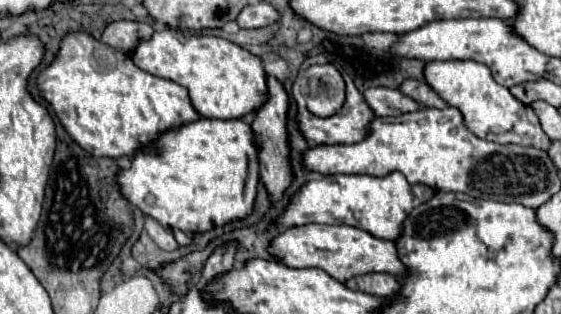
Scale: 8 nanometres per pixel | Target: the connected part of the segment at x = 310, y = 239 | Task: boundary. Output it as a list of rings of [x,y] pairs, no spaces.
[[[305,224],[293,226],[277,234],[269,244],[269,254],[291,268],[321,268],[331,278],[347,282],[357,274],[367,272],[389,272],[393,276],[403,276],[405,266],[397,258],[395,244],[391,240],[379,240],[365,230],[353,226],[327,226],[327,224]]]

